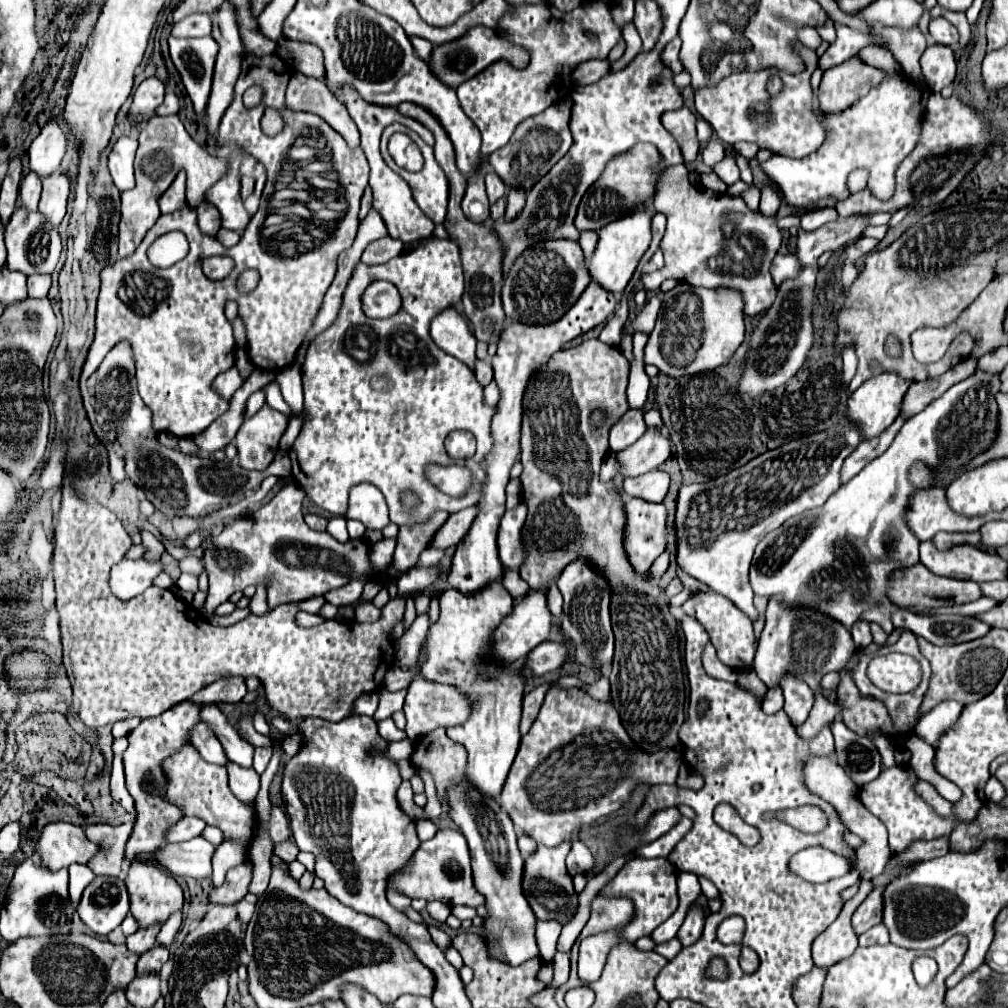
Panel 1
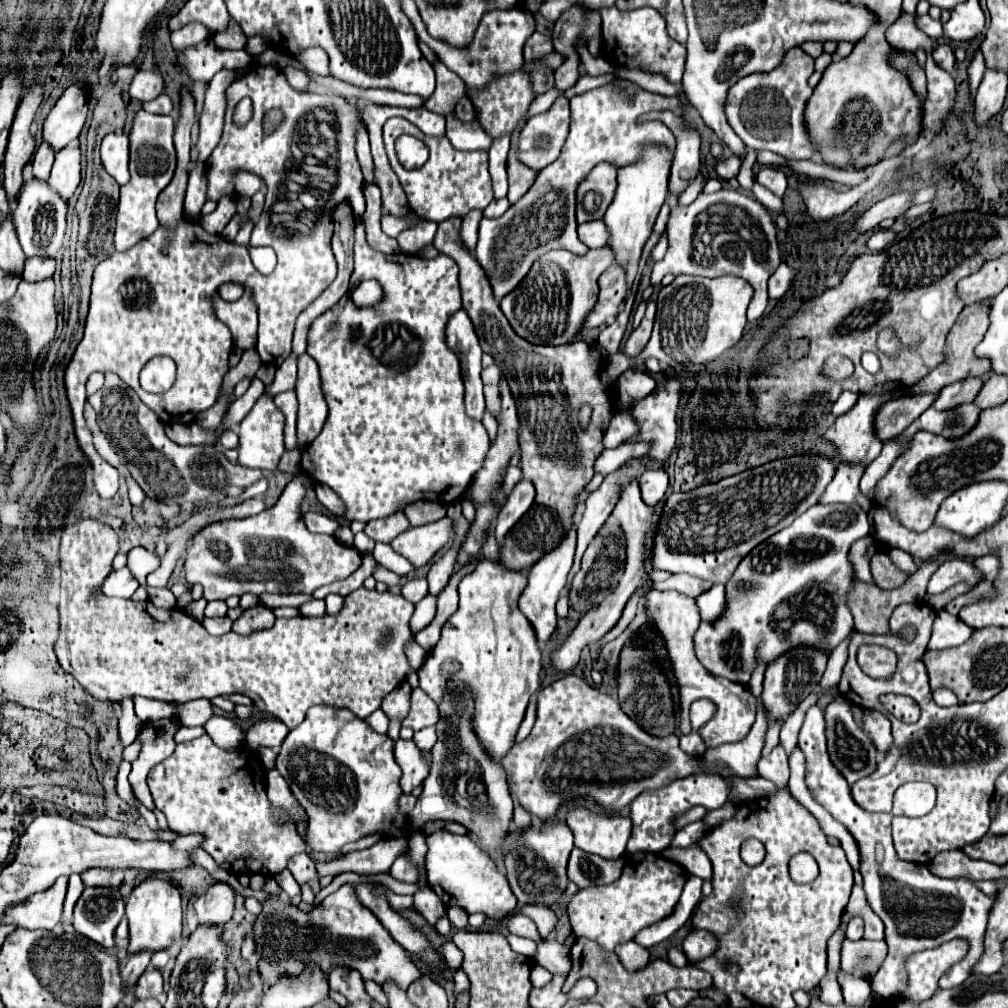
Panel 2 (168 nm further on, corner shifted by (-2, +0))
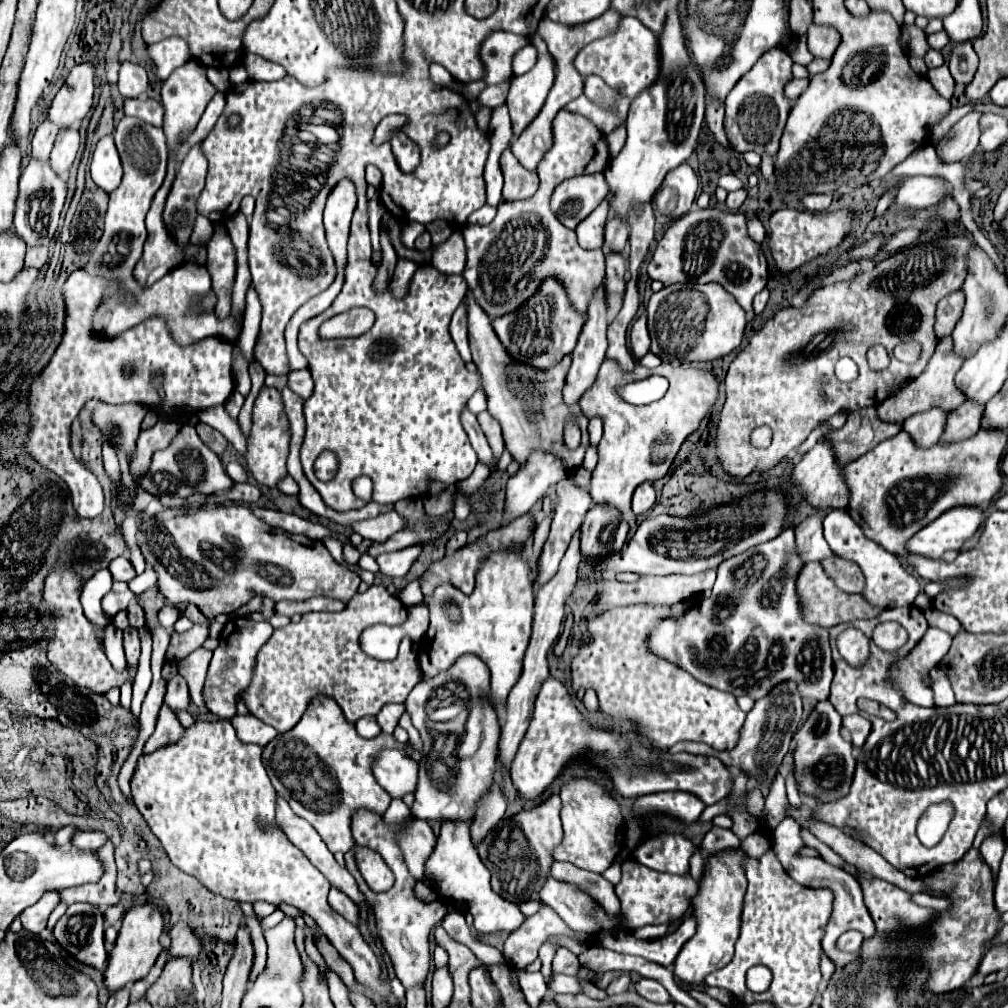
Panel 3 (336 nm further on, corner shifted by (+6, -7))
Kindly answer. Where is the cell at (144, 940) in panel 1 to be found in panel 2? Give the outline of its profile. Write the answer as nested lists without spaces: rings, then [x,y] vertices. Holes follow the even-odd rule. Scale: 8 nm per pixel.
[[[141,951],[141,953],[131,953],[129,957],[127,957],[127,963],[125,963],[125,969],[123,969],[123,979],[127,979],[129,983],[137,983],[137,979],[139,979],[139,975],[147,969],[147,965],[149,965],[149,961],[151,961],[151,951],[147,953],[147,951]]]

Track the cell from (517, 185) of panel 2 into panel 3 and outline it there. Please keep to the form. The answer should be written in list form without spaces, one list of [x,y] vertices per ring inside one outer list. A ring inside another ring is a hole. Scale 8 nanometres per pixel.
[[[509,150],[503,152],[501,168],[505,176],[505,186],[503,186],[505,200],[523,200],[537,192],[539,188],[537,172],[525,170]]]

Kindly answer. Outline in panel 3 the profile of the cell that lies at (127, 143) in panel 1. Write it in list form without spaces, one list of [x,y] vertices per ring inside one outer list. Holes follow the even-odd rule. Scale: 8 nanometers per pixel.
[[[105,136],[97,142],[95,152],[91,156],[91,178],[105,192],[113,192],[121,182],[123,170],[117,148],[113,144],[113,136]]]

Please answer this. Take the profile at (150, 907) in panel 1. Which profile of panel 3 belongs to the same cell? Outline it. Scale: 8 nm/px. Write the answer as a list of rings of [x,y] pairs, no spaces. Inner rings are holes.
[[[153,904],[133,906],[125,914],[121,932],[119,932],[117,942],[115,942],[115,948],[109,954],[109,964],[103,972],[103,982],[105,982],[105,988],[109,992],[117,992],[125,986],[131,986],[137,980],[147,978],[147,974],[149,974],[151,966],[155,964],[159,952],[163,950],[161,944],[159,944],[159,936],[163,934],[163,930],[165,930],[165,922],[161,918],[161,912]]]

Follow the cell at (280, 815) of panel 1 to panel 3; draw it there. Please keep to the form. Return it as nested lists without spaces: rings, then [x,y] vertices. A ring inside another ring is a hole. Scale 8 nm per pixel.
[[[197,720],[193,726],[185,728],[183,736],[177,742],[167,744],[151,754],[141,754],[131,778],[131,796],[151,832],[161,842],[165,854],[179,870],[197,878],[213,894],[221,894],[229,900],[251,904],[263,900],[273,906],[295,906],[317,922],[317,926],[337,948],[343,960],[351,964],[357,982],[365,984],[377,994],[389,992],[389,982],[381,978],[379,960],[365,944],[359,930],[329,906],[329,880],[307,860],[307,856],[293,842],[289,842],[289,838],[279,828],[273,826],[277,792],[271,786],[267,770],[261,762],[261,748],[255,744],[239,742],[229,720]]]

